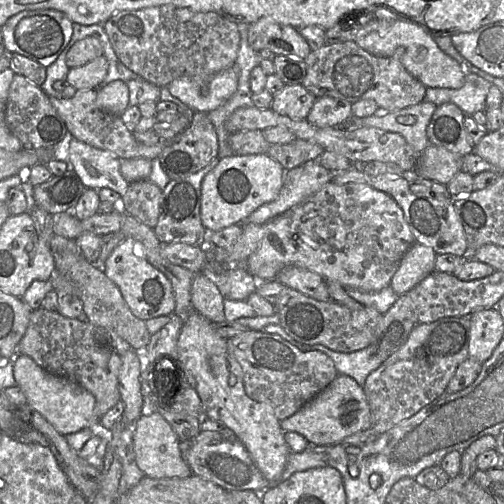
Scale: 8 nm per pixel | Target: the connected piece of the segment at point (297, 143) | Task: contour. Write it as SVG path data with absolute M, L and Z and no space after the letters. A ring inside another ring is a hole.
M295 139L288 144L271 144L267 154L278 161L285 170L291 170L321 155L325 149L315 143Z

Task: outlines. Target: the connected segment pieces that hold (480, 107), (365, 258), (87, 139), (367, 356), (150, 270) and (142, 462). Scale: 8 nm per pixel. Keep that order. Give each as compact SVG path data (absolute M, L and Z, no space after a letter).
M466 71L465 83L461 88L427 88L423 101L435 105L454 104L465 115L472 116L474 113L485 111L486 98L491 85L479 75Z
M331 181L315 194L265 224L266 232L258 248L243 264L258 281L273 280L284 267L297 266L318 274L325 281L335 281L343 287L375 292L390 286L403 256L416 243L397 202L390 195L366 183L351 182L340 185Z
M97 89L77 90L72 98L57 99L49 96L60 117L65 122L69 134L73 138L89 144L93 147L107 150L119 159L146 158L153 160L159 158L160 154L169 144L169 141L161 140L155 145L145 145L136 141L132 129L129 129L121 120L120 115L101 110L96 104Z
M270 324L263 331L278 334L301 351L320 351L328 355L334 362L338 374L352 377L362 387L368 375L376 370L388 357L388 354L378 349L377 342L354 352L344 353L330 350L321 345L308 345L291 337L281 324Z
M125 238L109 255L102 267L105 275L119 288L131 312L141 320L172 315L175 298L170 280L144 257L141 245L132 238Z
M146 410L132 429L136 463L146 476L150 478L187 478L193 474L184 460L181 440L159 412Z

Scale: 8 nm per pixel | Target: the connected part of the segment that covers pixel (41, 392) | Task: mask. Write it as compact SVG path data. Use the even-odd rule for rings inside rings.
M16 354L13 359L13 376L26 397L26 403L41 414L58 433L66 436L89 427L97 420L94 413L95 398L89 391L69 378L47 372L29 356Z

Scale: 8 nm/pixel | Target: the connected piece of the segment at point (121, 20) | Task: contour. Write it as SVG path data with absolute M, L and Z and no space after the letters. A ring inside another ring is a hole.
M162 5L136 10L123 10L112 15L103 24L105 33L119 58L119 60L131 71L141 76L145 80L153 83L158 87L167 87L175 79L185 78L191 80L206 80L215 74L235 65L238 48L240 44L240 34L238 24L230 21L214 12L196 12L187 8L177 7L174 5Z

